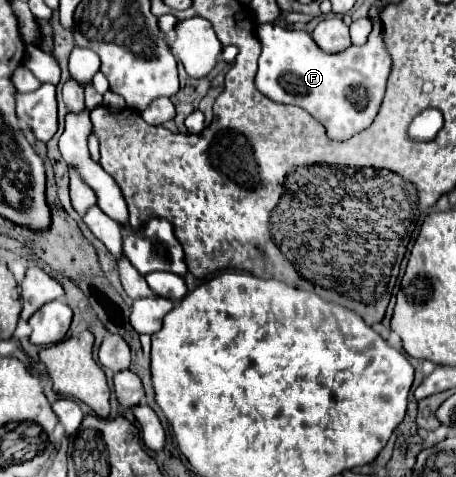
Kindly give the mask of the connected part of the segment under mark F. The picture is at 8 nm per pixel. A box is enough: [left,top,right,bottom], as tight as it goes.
[256,19,390,141]

